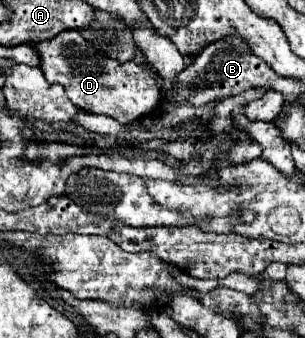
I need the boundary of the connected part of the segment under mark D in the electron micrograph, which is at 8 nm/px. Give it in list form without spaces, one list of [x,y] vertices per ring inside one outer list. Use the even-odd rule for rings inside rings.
[[[64,30],[52,40],[36,42],[34,50],[44,78],[54,84],[62,84],[68,98],[84,112],[104,114],[126,124],[150,114],[160,100],[158,74],[152,66],[142,66],[134,60],[120,64],[104,52],[94,50],[94,46],[86,46],[86,38],[82,38],[80,30]]]

